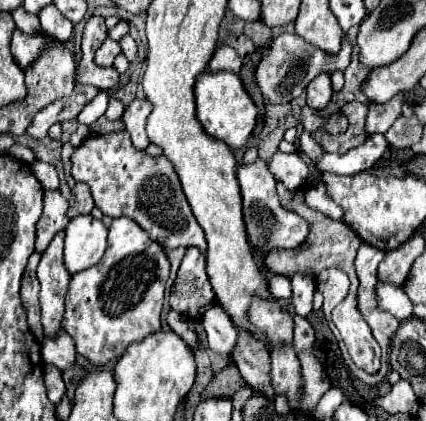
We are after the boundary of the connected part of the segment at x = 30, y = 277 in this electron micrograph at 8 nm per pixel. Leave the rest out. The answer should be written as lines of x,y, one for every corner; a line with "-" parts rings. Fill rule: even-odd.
33,252
29,258
29,264
25,268
23,274
23,282
21,282
21,300
23,306
27,310
27,318
29,318
29,328
35,334
37,340
43,338
43,326
41,326
41,308
39,308
39,282
35,276
35,268
39,264
41,254

